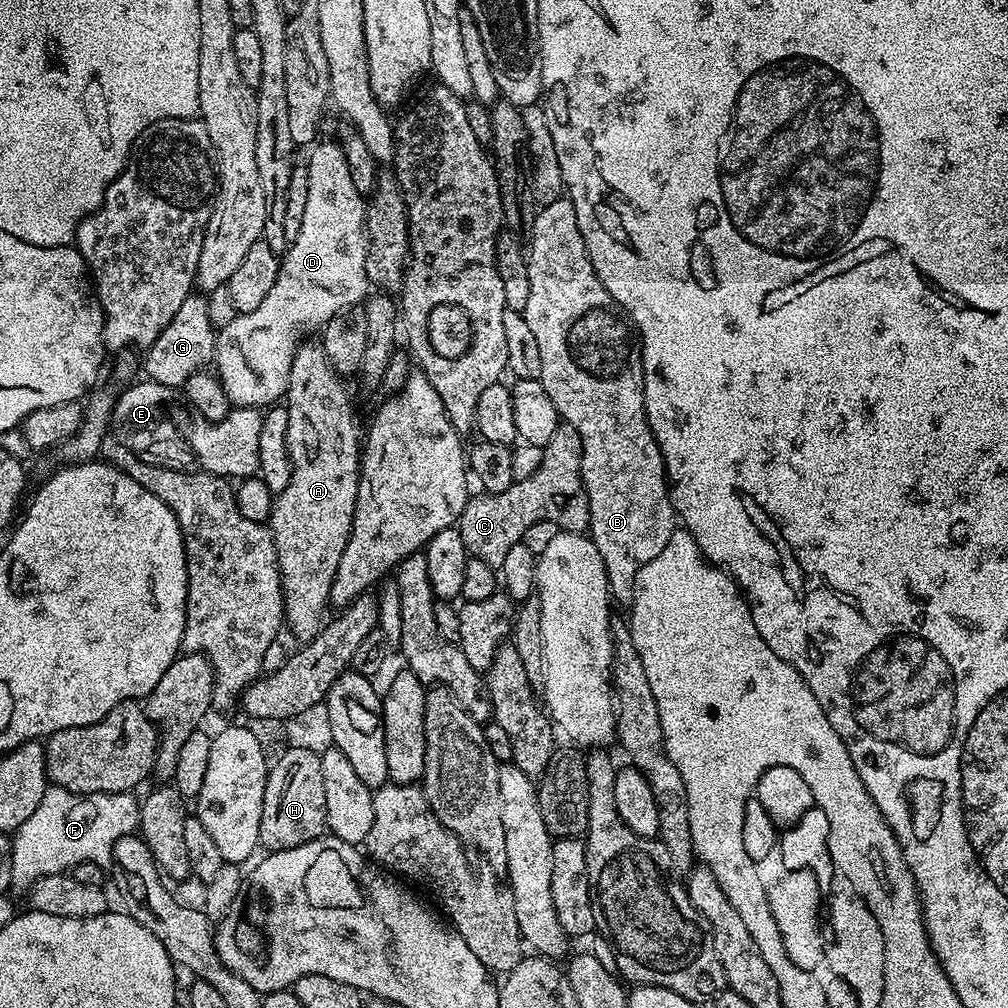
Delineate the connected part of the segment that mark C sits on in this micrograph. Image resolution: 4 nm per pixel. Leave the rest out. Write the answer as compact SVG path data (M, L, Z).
M561 422L550 442L543 445L540 466L530 478L515 481L502 494L469 495L458 527L469 557L499 569L510 546L521 543L526 529L539 520L554 522L565 532L583 533L590 522L590 506L582 482L582 440L574 426Z

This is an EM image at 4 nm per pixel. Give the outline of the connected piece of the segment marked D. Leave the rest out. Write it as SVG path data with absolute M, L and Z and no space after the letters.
M319 144L311 149L312 157L306 161L310 194L306 194L306 214L302 214L302 227L298 229L298 238L287 245L288 253L279 261L276 281L270 286L270 294L262 298L261 304L253 312L239 313L229 325L219 329L216 337L218 360L220 356L219 379L226 382L227 399L241 408L263 409L275 405L279 401L276 399L279 396L281 399L288 391L290 366L298 347L296 336L304 331L312 332L316 327L317 331L328 324L330 318L359 305L370 292L366 274L368 238L364 227L365 197L360 197L356 189L347 154L336 144Z

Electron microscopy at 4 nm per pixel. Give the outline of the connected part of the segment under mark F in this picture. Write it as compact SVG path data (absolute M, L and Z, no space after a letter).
M49 786L42 794L38 810L11 837L13 885L28 890L43 876L59 876L76 864L107 861L117 836L138 824L133 809L131 812L124 800L127 799L117 799L107 792L79 796L65 788Z

